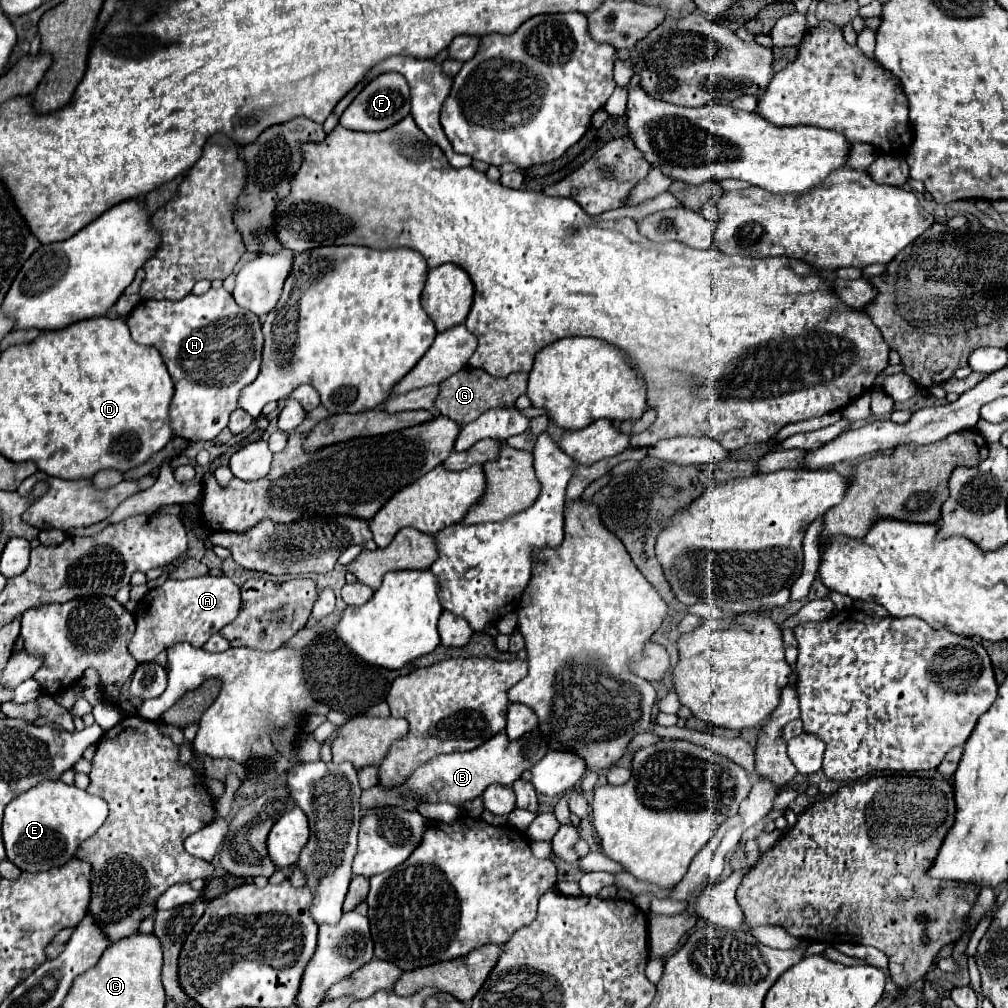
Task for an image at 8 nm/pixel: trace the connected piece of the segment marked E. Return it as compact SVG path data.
M47 780L11 800L3 818L7 860L23 872L45 872L75 858L77 848L93 836L107 818L107 802L61 780Z

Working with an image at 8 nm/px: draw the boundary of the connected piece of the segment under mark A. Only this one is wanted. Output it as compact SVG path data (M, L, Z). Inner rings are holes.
M203 576L195 580L167 580L163 586L157 588L159 598L155 596L155 618L149 618L149 628L139 628L133 634L133 640L129 644L129 652L137 662L153 662L155 656L169 646L177 642L189 642L191 646L201 648L207 638L215 632L219 632L223 626L227 626L239 612L241 596L239 586L231 582L227 576ZM187 606L187 612L185 612ZM155 626L159 626L159 634L143 634L143 630L151 632Z

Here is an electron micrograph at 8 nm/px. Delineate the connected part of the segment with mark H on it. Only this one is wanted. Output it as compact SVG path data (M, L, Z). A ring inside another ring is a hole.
M209 290L203 296L187 294L183 300L145 300L141 302L127 318L127 326L137 344L155 346L163 356L167 370L175 384L175 396L171 400L171 426L177 436L187 438L189 442L197 440L213 440L219 432L229 424L229 414L237 408L241 390L249 386L257 374L261 364L263 350L263 334L261 322L249 310L235 306L233 296L225 290Z

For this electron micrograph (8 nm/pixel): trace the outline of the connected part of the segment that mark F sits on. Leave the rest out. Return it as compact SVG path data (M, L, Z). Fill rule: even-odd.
M387 72L387 74L381 74L379 78L375 78L373 82L369 82L361 90L361 94L351 102L351 106L339 118L339 124L353 132L383 132L409 116L409 112L411 112L409 102L411 102L411 98L409 98L407 80L401 74Z

